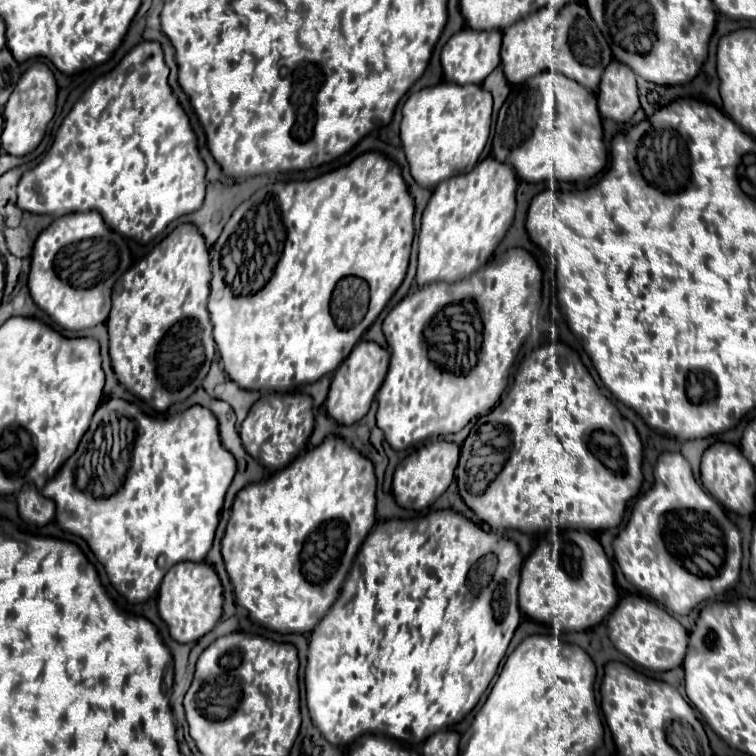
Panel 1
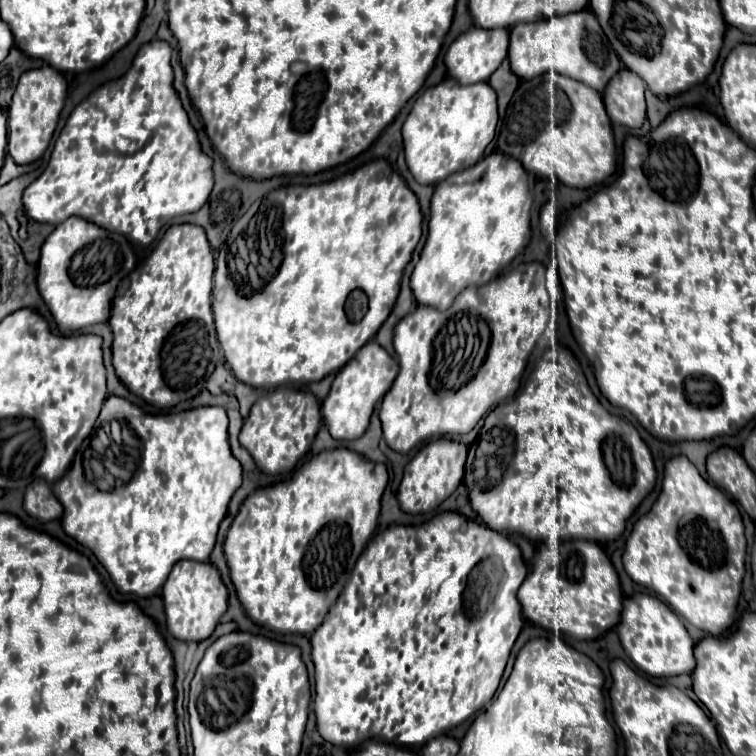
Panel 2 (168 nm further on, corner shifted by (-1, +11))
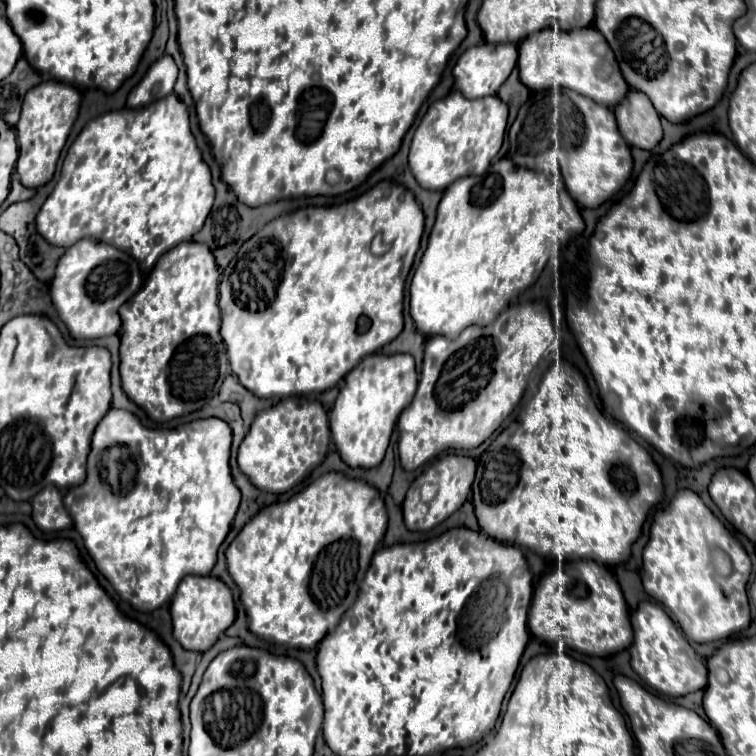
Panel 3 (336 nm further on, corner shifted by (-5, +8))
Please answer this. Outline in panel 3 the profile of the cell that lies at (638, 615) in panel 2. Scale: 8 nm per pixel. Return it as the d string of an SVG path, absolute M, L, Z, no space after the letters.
M641 602L639 608L631 614L633 626L633 644L629 648L631 666L651 688L665 696L685 696L693 690L707 686L707 668L705 660L697 656L691 644L685 640L683 632L667 616L667 612L655 602Z

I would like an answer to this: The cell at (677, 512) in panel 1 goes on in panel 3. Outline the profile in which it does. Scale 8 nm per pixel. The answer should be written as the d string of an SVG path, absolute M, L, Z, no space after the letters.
M681 488L669 500L669 504L657 510L651 536L643 548L643 588L645 592L671 610L679 622L683 634L693 642L713 642L725 640L733 634L745 630L751 622L749 600L747 600L747 580L751 574L751 560L743 544L727 530L727 526L711 512L703 498L691 488Z

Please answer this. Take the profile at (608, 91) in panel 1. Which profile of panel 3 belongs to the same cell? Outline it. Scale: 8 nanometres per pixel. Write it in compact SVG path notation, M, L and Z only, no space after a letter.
M631 88L627 96L613 108L617 126L627 144L651 150L663 136L659 114L645 92Z

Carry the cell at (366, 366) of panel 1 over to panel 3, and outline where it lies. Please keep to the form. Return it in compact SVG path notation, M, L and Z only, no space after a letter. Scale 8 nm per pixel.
M371 354L345 376L329 412L329 424L335 448L349 466L373 468L383 460L397 416L411 402L415 388L417 370L409 354Z

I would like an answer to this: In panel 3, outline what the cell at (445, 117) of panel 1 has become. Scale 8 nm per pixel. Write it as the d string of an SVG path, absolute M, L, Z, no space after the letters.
M459 90L433 102L421 118L409 148L409 168L427 190L443 192L451 182L469 174L483 174L503 144L507 126L507 104L497 96L467 100Z

